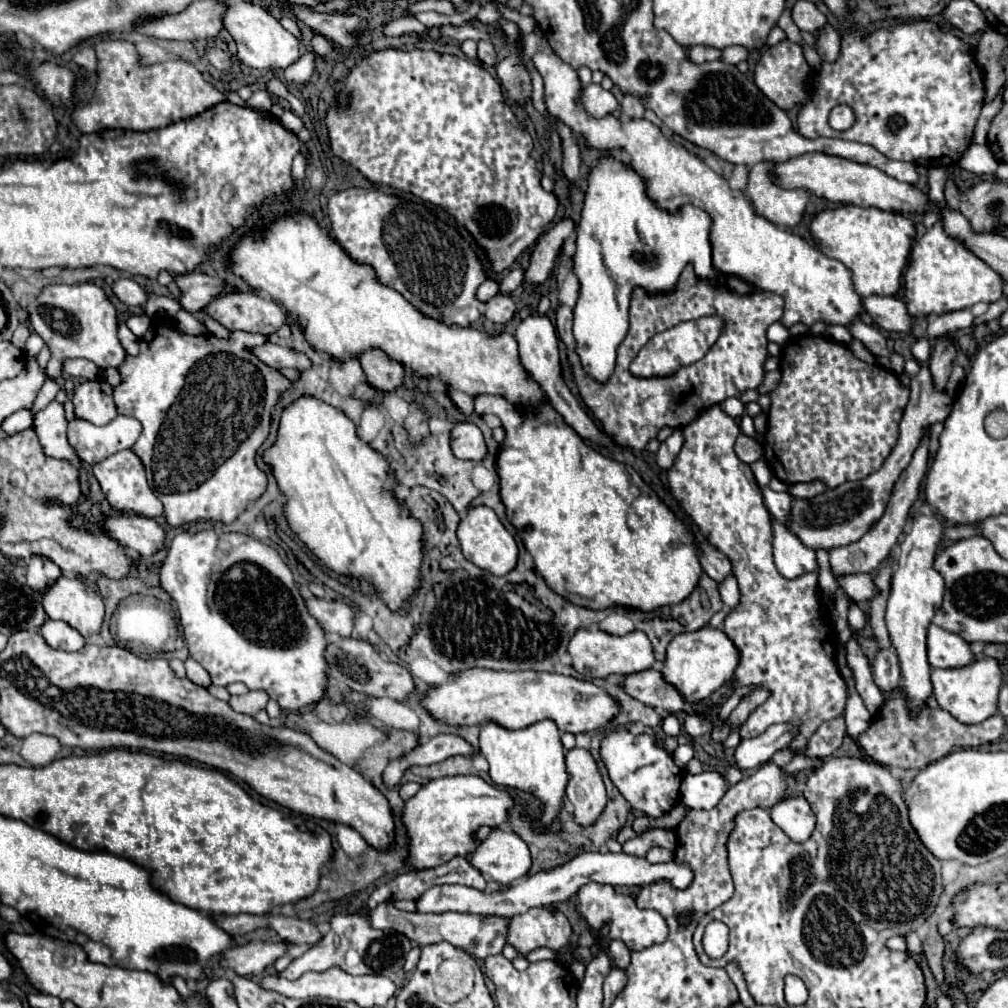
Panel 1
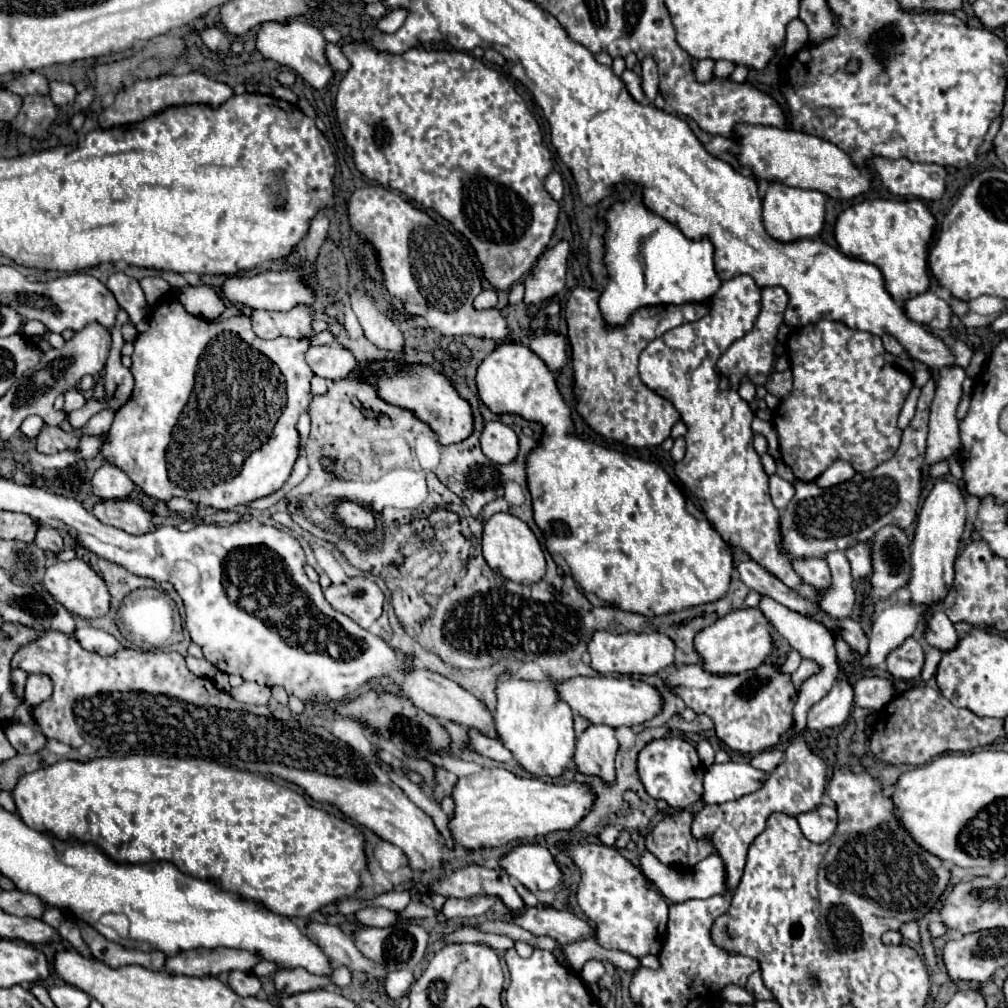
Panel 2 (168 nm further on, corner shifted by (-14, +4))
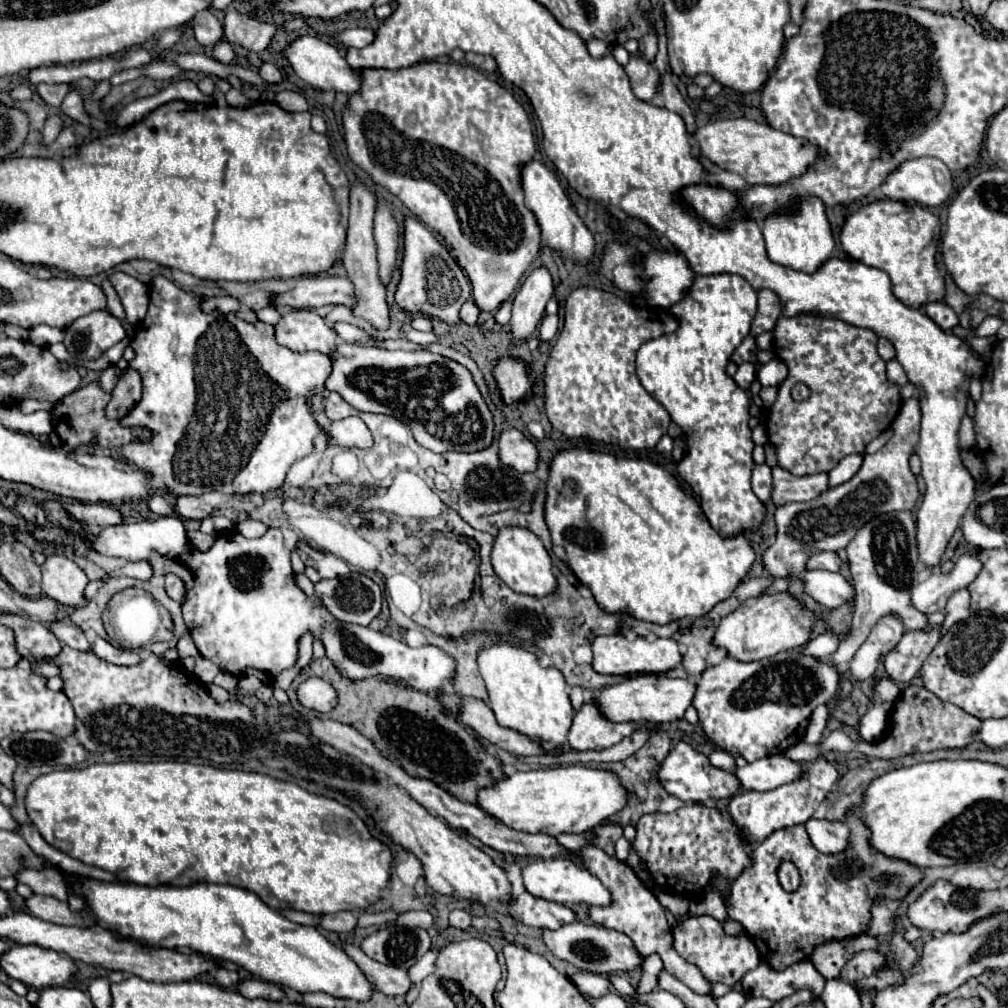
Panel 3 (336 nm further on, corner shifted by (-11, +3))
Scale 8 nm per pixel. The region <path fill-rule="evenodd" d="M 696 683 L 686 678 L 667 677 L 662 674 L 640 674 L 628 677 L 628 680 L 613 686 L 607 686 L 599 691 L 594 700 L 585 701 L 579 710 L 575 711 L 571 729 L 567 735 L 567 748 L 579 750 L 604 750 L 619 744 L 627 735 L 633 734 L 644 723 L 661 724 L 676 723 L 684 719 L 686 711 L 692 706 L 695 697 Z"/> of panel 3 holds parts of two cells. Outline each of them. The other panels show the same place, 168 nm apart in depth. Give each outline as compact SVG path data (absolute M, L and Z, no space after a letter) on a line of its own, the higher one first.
M640 674L628 677L628 680L599 691L594 699L601 713L611 722L637 721L644 724L676 723L684 719L686 711L692 706L696 683L686 678L667 677L662 674Z
M594 700L585 701L579 710L575 711L571 729L567 735L567 748L579 750L581 752L588 750L604 750L615 744L619 744L627 735L633 734L642 724L637 721L629 722L611 722L607 720L598 704Z

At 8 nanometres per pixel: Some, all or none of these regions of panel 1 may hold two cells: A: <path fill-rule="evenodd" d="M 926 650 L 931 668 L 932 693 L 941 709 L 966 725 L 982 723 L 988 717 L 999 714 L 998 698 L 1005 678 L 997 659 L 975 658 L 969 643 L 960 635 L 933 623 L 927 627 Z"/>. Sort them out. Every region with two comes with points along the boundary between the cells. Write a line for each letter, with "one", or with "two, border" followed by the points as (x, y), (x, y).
A: two, border (975, 660), (963, 666), (931, 668)

